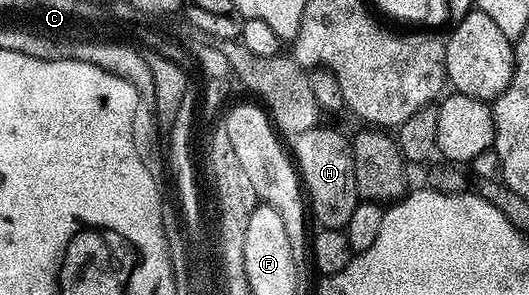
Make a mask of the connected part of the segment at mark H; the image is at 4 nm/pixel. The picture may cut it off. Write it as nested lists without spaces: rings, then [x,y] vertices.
[[[313,128],[295,135],[294,165],[300,176],[311,217],[316,217],[323,229],[344,230],[358,201],[352,143],[336,130],[320,129]]]

